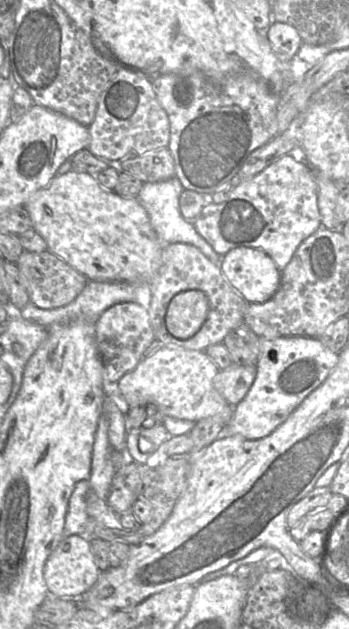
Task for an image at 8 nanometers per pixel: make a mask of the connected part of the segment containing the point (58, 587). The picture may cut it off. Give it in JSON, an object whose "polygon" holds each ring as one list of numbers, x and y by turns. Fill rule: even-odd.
{"polygon":[[80,535,64,537,50,554,44,566,44,579,50,596,80,598,97,581,100,569,94,563,90,539]]}

